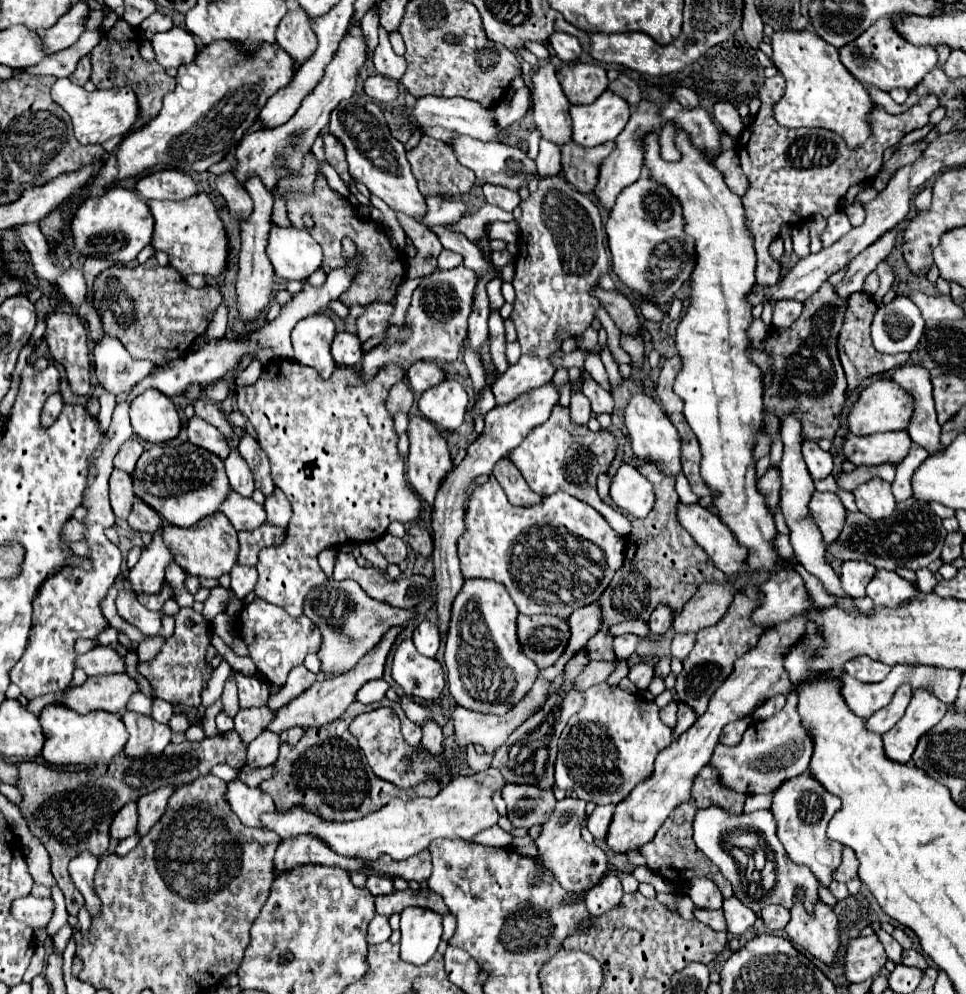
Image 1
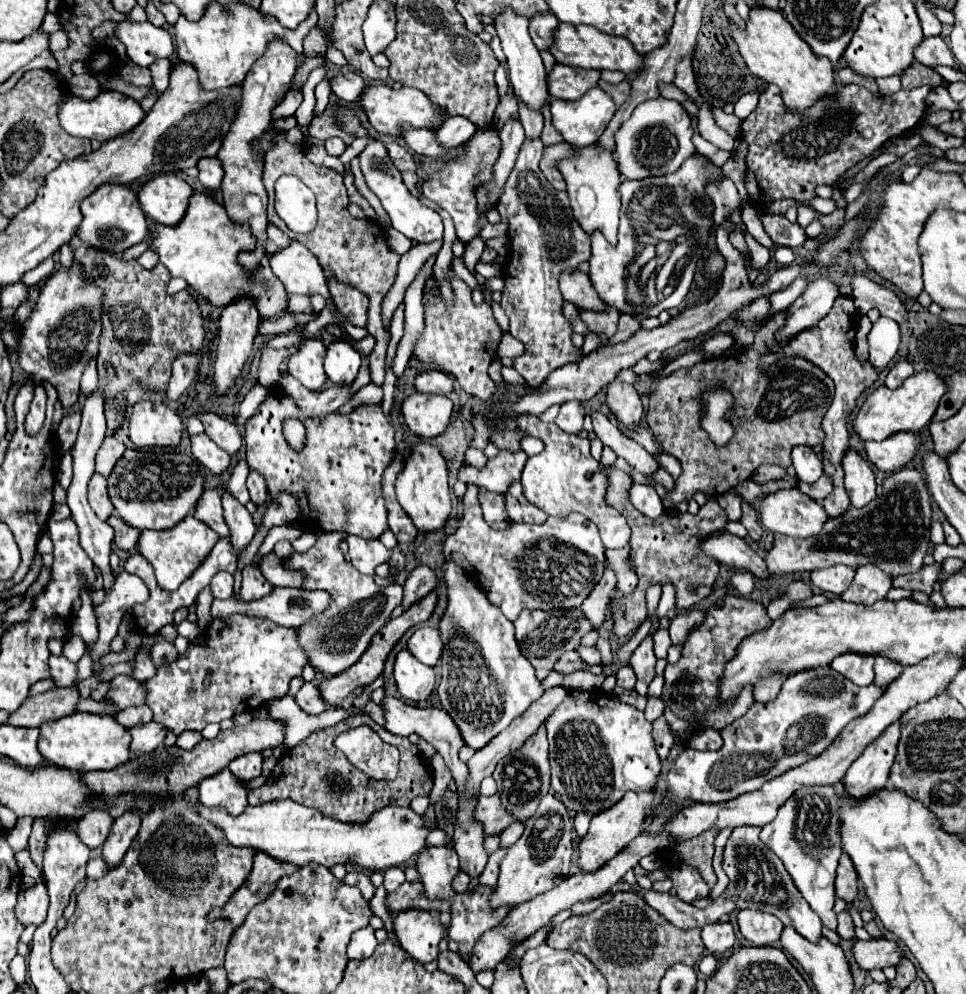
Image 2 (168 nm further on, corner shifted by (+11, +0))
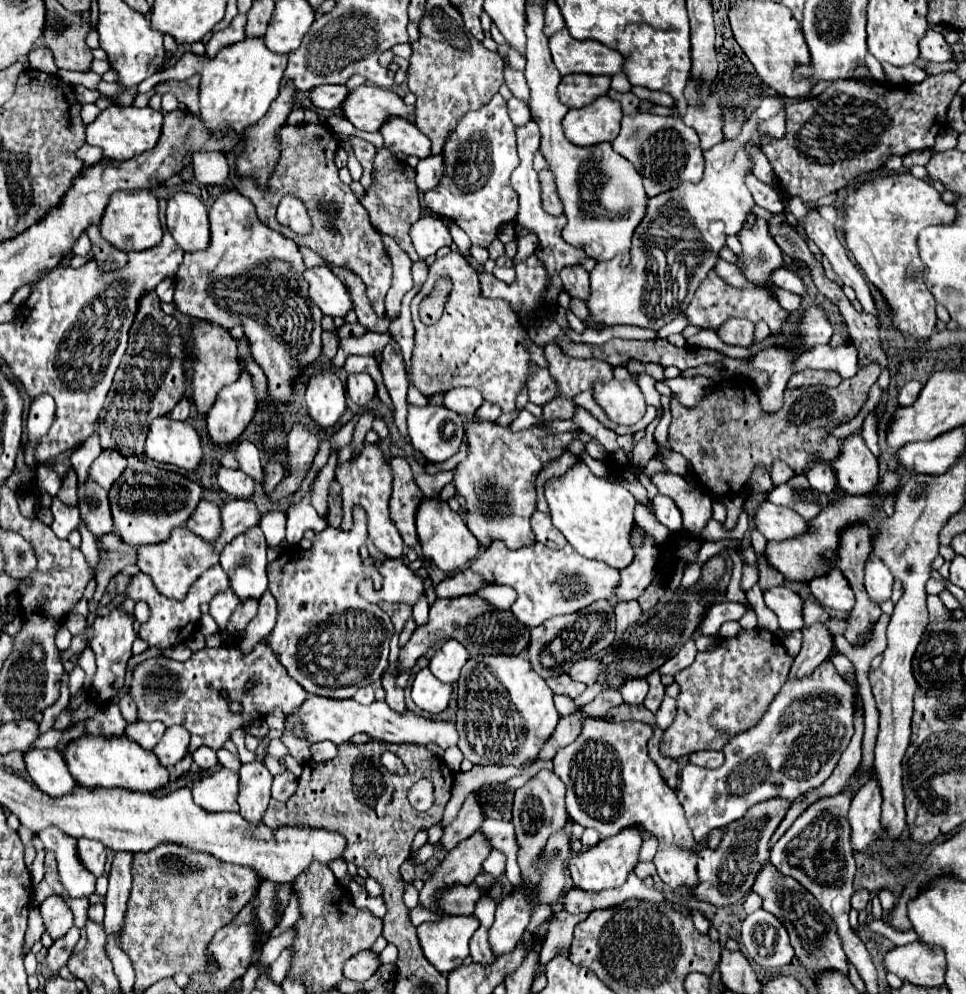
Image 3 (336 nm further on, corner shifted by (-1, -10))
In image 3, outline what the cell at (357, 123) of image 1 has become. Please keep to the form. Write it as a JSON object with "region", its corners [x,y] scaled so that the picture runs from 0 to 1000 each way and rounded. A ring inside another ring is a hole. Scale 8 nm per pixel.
{"region":[[[436,217],[425,227],[425,241],[436,262],[450,256],[454,249],[469,245],[465,229],[452,217]]]}

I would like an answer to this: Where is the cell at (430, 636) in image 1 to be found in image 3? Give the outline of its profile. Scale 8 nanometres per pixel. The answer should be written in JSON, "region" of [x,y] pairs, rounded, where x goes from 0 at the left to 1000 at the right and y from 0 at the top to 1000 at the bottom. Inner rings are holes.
{"region":[[[461,644],[457,652],[450,654],[448,662],[444,664],[444,674],[463,688],[473,686],[479,668],[483,666],[486,656],[473,644]]]}

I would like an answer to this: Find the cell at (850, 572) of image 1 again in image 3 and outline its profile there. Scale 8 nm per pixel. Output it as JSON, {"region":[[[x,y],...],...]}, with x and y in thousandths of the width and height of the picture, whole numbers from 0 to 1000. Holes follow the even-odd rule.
{"region":[[[869,571],[842,581],[837,586],[837,592],[846,606],[854,612],[881,616],[881,612],[885,610],[885,598],[881,596],[881,590],[877,588],[877,581],[871,577]]]}

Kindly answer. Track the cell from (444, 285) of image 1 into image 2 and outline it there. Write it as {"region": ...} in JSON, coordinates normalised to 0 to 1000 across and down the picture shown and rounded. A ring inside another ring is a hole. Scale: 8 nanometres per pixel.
{"region":[[[299,376],[295,380],[291,378],[289,386],[285,390],[289,390],[289,394],[301,398],[316,421],[336,419],[341,414],[347,414],[359,402],[363,402],[363,388],[343,388],[330,396],[322,396],[322,392],[318,392],[316,388],[305,384],[305,380],[301,380]]]}

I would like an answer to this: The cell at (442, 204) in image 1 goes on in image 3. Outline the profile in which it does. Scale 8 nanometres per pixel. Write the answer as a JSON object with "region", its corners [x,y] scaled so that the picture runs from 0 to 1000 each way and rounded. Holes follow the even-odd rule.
{"region":[[[512,95],[506,105],[502,105],[494,113],[483,113],[475,127],[465,135],[463,145],[459,149],[461,155],[461,173],[454,183],[454,189],[448,189],[440,195],[440,207],[452,217],[471,219],[473,227],[486,237],[490,247],[504,249],[514,235],[519,225],[529,223],[535,217],[535,193],[529,189],[529,173],[537,167],[537,157],[533,149],[533,125],[525,117],[525,103],[519,95]]]}

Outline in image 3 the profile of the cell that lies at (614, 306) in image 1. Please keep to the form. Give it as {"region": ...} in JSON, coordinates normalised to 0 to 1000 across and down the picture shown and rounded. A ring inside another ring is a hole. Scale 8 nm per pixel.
{"region":[[[589,268],[581,272],[581,284],[585,294],[591,300],[599,300],[599,302],[608,302],[610,298],[610,274],[604,268]]]}

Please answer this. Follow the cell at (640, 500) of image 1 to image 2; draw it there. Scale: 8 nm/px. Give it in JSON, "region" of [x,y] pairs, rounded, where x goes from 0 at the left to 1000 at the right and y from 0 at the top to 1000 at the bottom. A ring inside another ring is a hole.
{"region":[[[655,487],[653,493],[651,493],[651,499],[653,499],[655,509],[672,521],[682,521],[688,515],[688,509],[686,509],[684,501],[680,499],[680,495],[674,489]]]}

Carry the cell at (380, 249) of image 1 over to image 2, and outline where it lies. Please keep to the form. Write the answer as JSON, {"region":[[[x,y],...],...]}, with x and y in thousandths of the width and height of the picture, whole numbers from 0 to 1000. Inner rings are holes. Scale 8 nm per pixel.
{"region":[[[295,133],[285,135],[281,149],[276,151],[274,157],[274,171],[272,171],[272,183],[278,195],[278,207],[276,207],[276,221],[278,225],[291,229],[293,223],[289,221],[289,217],[283,211],[283,187],[285,181],[293,175],[303,175],[310,181],[314,181],[328,199],[328,213],[330,213],[330,221],[328,227],[320,233],[320,235],[305,235],[301,231],[297,231],[295,235],[301,241],[307,241],[312,245],[316,245],[330,262],[330,266],[336,270],[339,278],[347,278],[349,282],[367,288],[370,292],[374,292],[382,301],[381,323],[379,330],[381,335],[388,340],[388,350],[384,354],[382,360],[382,372],[384,372],[384,384],[390,388],[396,388],[396,380],[399,380],[399,354],[401,354],[401,336],[396,329],[394,314],[395,304],[399,296],[403,294],[403,290],[409,284],[411,278],[411,266],[413,266],[413,256],[407,254],[401,243],[399,243],[399,233],[396,229],[388,223],[388,221],[370,221],[361,215],[359,207],[361,207],[361,199],[359,199],[359,191],[355,185],[355,177],[349,175],[347,171],[334,169],[334,167],[326,167],[312,149],[307,149],[307,145],[301,145],[295,137]]]}

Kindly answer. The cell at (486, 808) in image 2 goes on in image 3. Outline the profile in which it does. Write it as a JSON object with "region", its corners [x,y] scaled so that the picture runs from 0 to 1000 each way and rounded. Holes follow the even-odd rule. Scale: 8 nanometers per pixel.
{"region":[[[498,835],[479,845],[479,849],[473,849],[471,855],[467,855],[461,861],[461,867],[448,877],[446,885],[440,887],[434,901],[434,909],[452,918],[448,903],[450,895],[461,893],[465,889],[488,889],[488,885],[496,879],[498,869],[508,859],[508,855],[510,851],[506,849]]]}

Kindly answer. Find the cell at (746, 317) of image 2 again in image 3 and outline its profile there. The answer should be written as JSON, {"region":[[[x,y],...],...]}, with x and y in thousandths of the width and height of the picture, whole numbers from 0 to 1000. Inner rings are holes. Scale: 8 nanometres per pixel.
{"region":[[[757,320],[753,322],[744,332],[742,332],[744,340],[751,346],[759,346],[759,348],[777,348],[780,338],[782,338],[782,326],[777,326],[777,322],[769,322],[769,320]]]}

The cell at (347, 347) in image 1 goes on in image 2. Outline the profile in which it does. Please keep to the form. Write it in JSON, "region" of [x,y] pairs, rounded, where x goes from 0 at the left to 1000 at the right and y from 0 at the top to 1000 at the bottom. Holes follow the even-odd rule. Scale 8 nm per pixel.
{"region":[[[347,342],[339,350],[336,374],[345,386],[363,386],[372,374],[374,358],[372,354],[353,342]]]}

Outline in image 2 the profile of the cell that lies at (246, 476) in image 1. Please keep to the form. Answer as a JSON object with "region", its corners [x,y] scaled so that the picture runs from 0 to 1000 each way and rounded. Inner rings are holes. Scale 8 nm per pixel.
{"region":[[[227,491],[227,497],[231,501],[231,513],[233,513],[233,527],[237,529],[237,545],[243,553],[245,559],[249,559],[249,555],[258,549],[258,545],[262,543],[266,531],[262,527],[260,517],[256,515],[254,509],[249,509],[247,505],[243,505],[243,501],[239,501],[239,497],[235,497],[235,493]]]}

